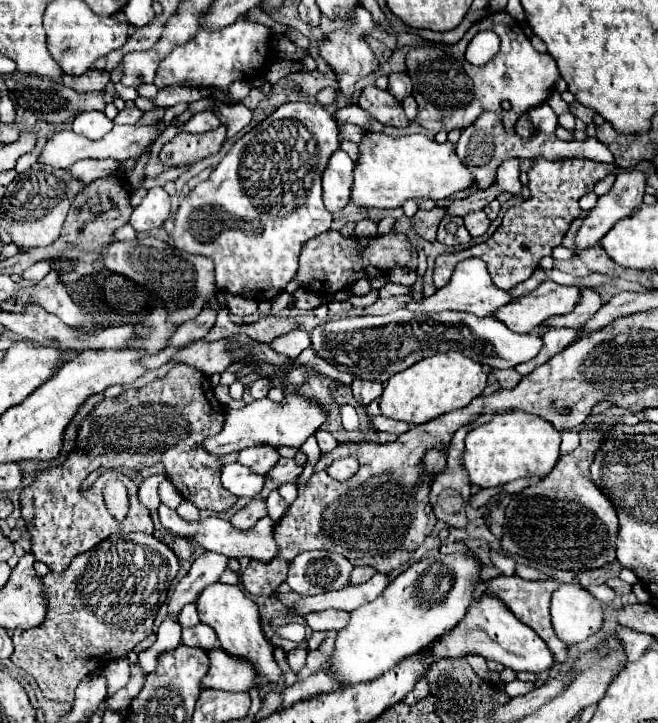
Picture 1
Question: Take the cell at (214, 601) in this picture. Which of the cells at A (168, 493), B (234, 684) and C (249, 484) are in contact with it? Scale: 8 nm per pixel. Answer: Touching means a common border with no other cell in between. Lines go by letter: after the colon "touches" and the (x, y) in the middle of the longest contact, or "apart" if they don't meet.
A: apart
B: touches (243, 659)
C: apart

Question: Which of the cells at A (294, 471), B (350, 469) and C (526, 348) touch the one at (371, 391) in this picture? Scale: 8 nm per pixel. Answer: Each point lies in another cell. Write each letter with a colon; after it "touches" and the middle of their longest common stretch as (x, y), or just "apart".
A: apart
B: apart
C: touches (370, 380)

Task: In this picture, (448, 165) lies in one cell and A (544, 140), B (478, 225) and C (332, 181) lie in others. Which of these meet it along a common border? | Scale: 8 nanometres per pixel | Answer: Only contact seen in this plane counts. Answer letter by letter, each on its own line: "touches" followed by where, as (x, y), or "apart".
A: touches (464, 163)
B: apart
C: touches (351, 184)

